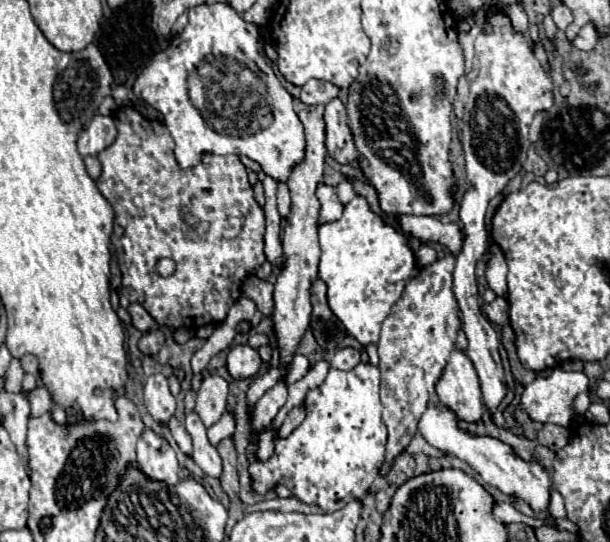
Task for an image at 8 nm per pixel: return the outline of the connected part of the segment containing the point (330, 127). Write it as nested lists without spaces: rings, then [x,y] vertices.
[[[335,98],[325,106],[325,136],[327,150],[333,160],[339,164],[353,164],[357,160],[357,146],[353,134],[349,132],[349,118],[345,104]]]

